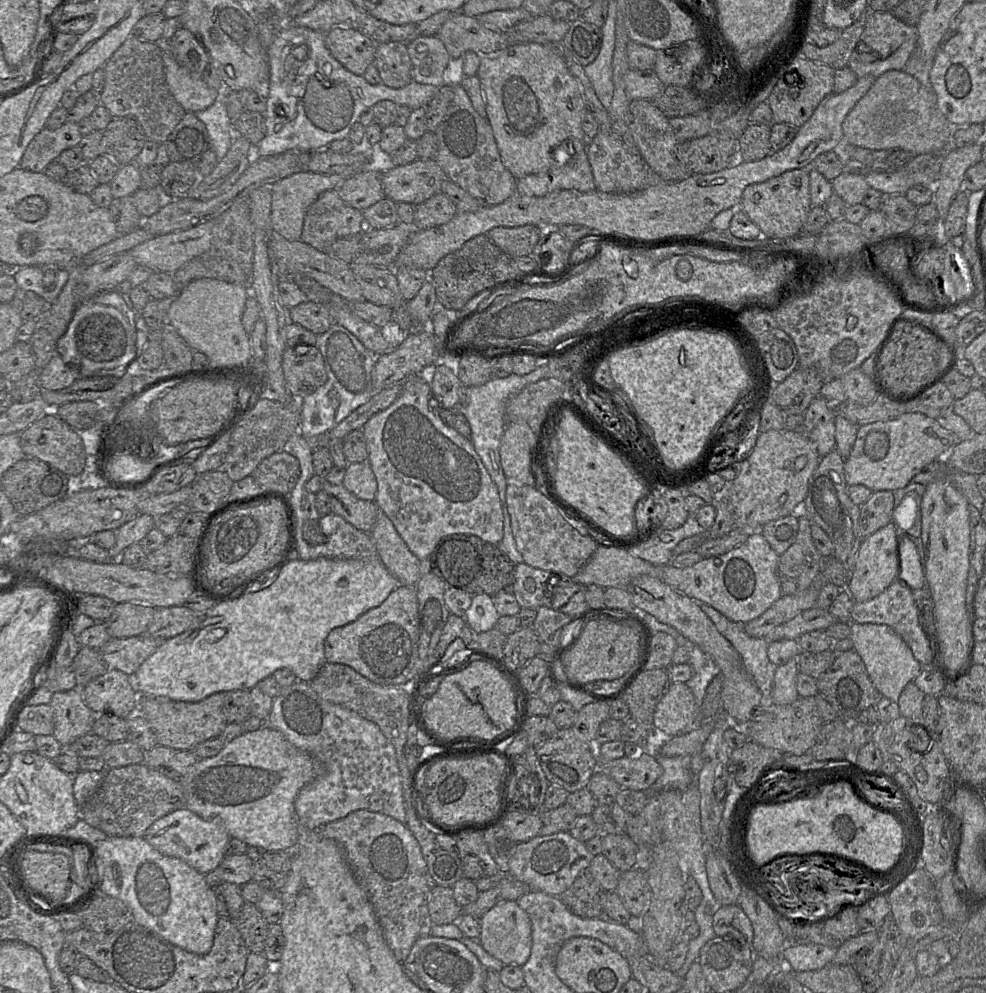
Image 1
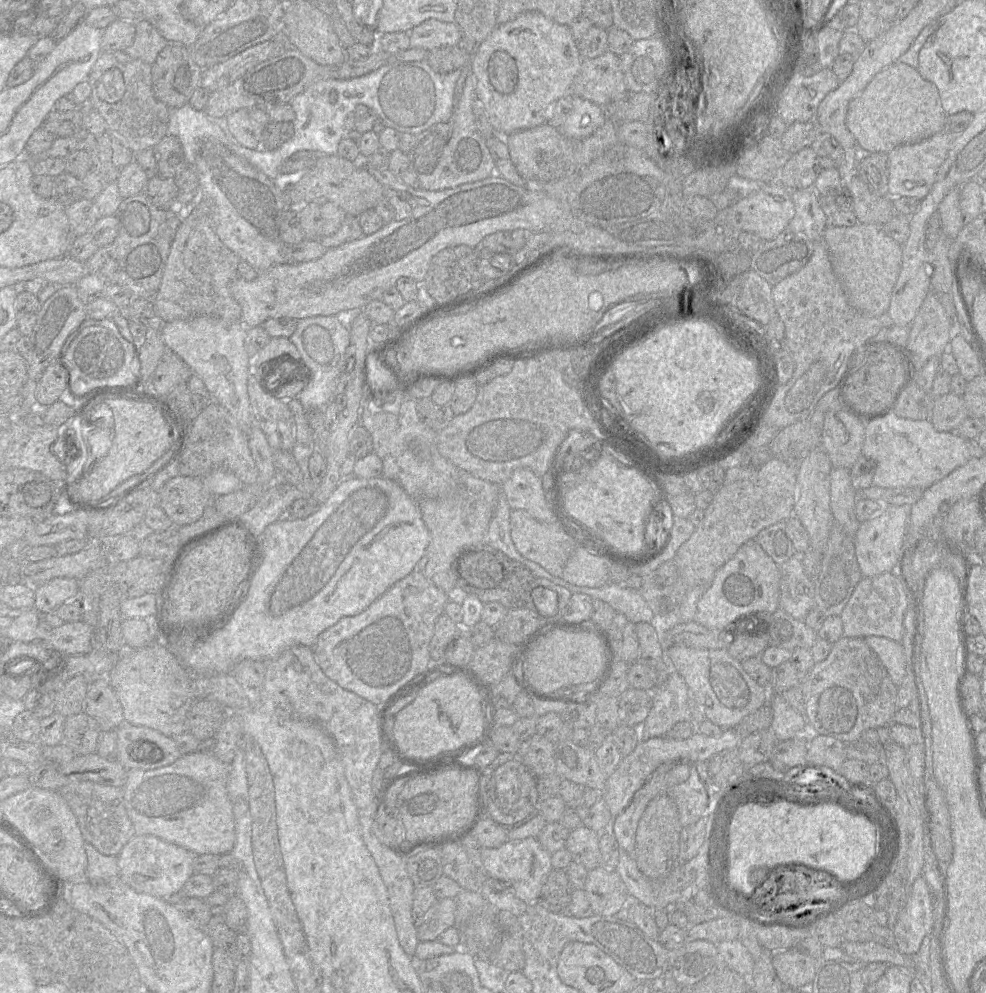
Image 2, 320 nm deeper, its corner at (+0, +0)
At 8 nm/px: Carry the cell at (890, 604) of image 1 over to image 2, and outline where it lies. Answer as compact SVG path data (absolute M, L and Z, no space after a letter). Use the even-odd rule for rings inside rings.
M897 571L862 577L840 614L843 636L860 638L881 636L901 643L909 597L911 594Z

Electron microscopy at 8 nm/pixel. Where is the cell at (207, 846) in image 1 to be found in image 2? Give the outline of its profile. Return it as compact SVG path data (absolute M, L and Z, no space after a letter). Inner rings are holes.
M135 835L116 856L119 878L136 892L166 899L180 891L194 874L192 863L195 856L198 855L154 835Z

